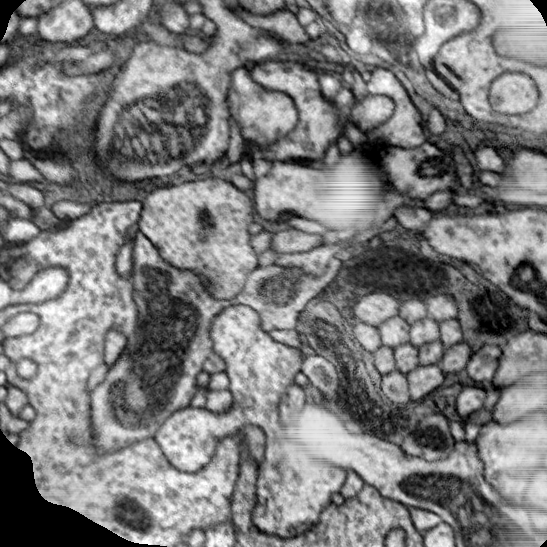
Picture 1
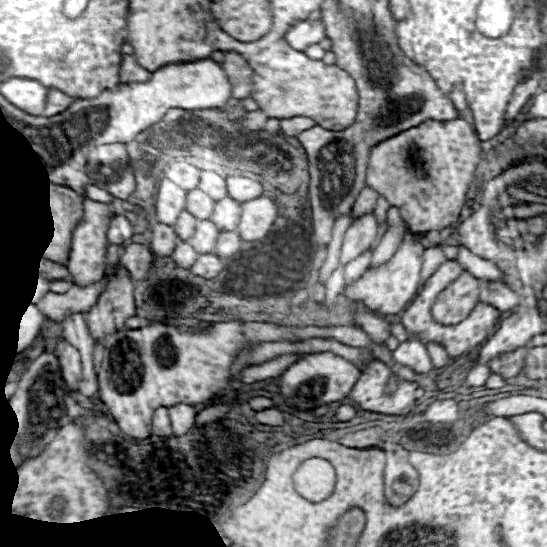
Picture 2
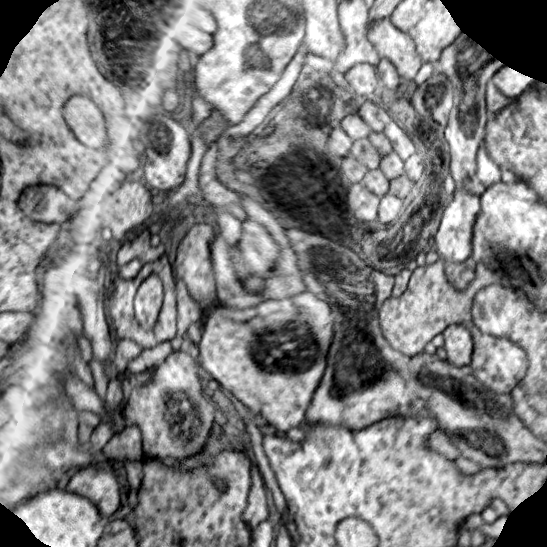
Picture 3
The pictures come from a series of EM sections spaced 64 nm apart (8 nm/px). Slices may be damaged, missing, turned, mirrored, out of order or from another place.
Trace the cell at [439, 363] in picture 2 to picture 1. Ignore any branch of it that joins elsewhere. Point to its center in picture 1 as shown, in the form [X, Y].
[329, 84]

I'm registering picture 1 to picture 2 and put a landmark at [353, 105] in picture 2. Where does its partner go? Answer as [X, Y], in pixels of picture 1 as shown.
[221, 317]

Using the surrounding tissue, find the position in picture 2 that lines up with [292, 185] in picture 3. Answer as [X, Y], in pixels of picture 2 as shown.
[280, 274]

